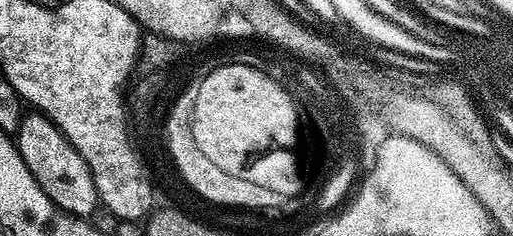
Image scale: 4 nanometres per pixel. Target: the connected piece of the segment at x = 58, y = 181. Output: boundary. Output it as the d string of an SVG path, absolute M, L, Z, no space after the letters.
M41 113L23 114L16 132L16 142L20 157L24 157L24 165L28 165L40 189L44 189L44 193L48 193L50 200L60 209L64 209L69 215L87 217L100 205L98 190L92 181L92 173L84 157L76 153L74 146L68 142L62 130L50 118Z

